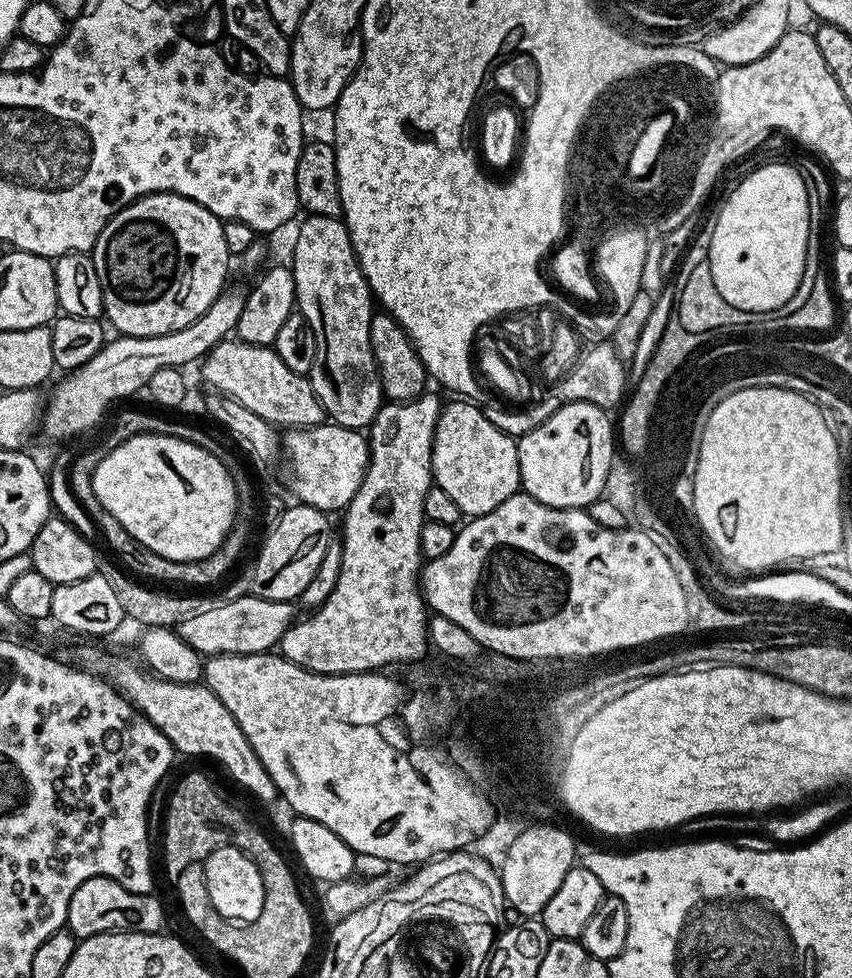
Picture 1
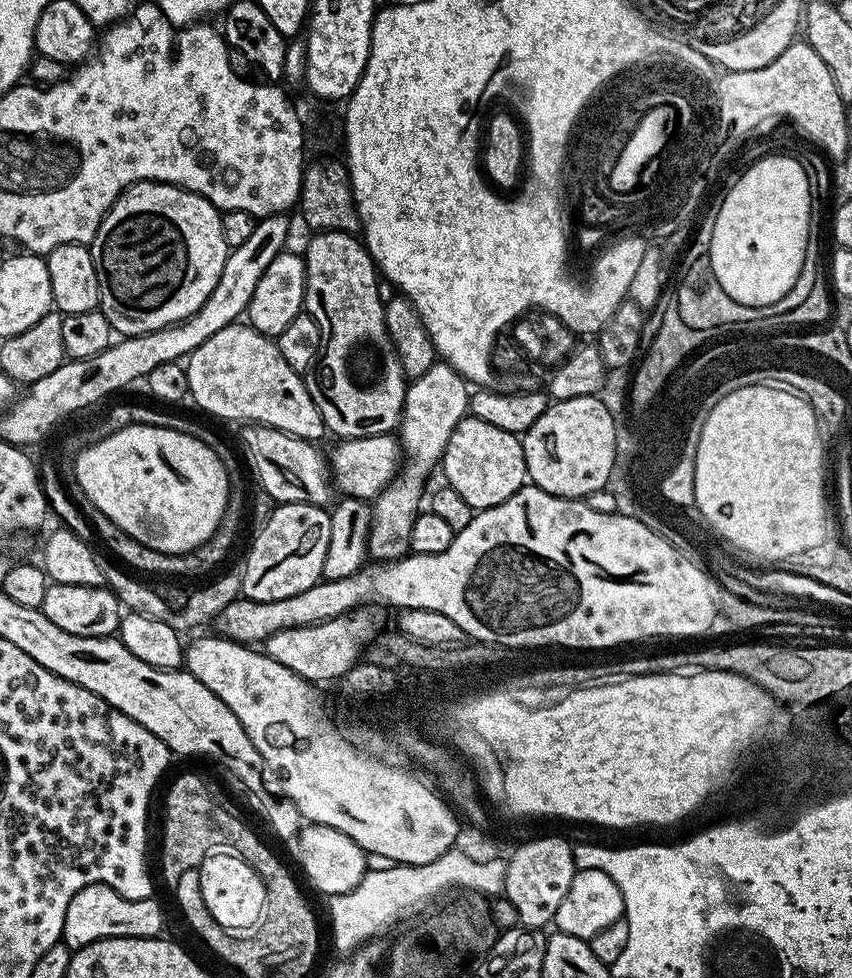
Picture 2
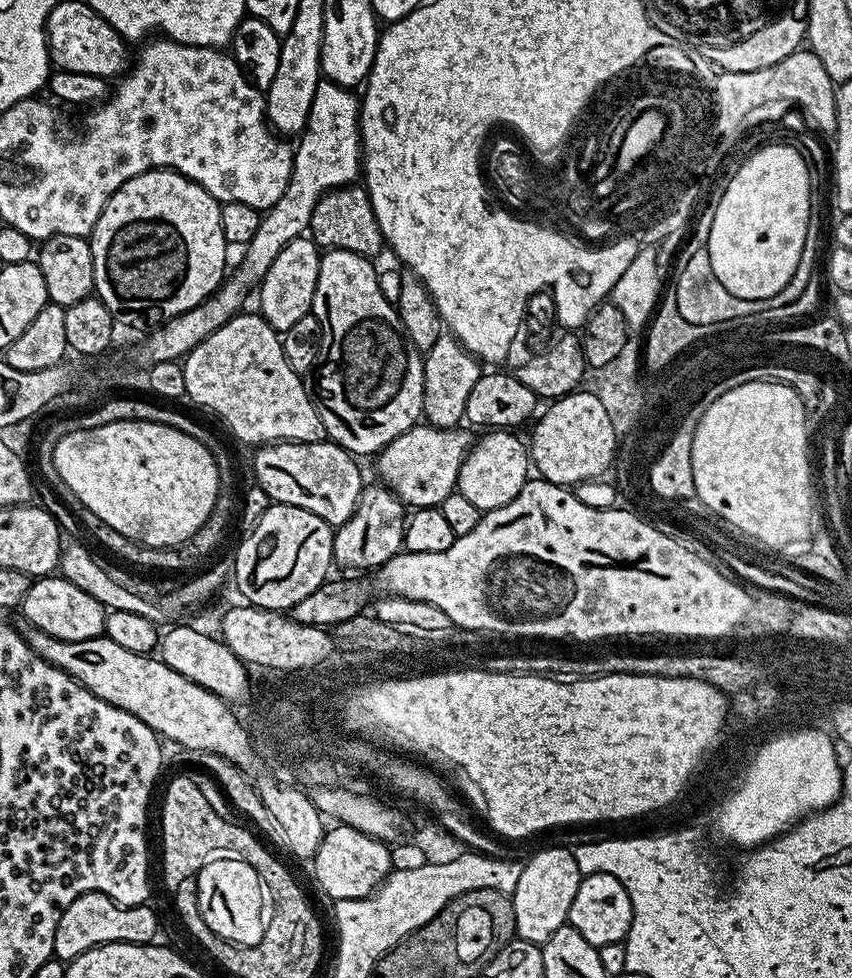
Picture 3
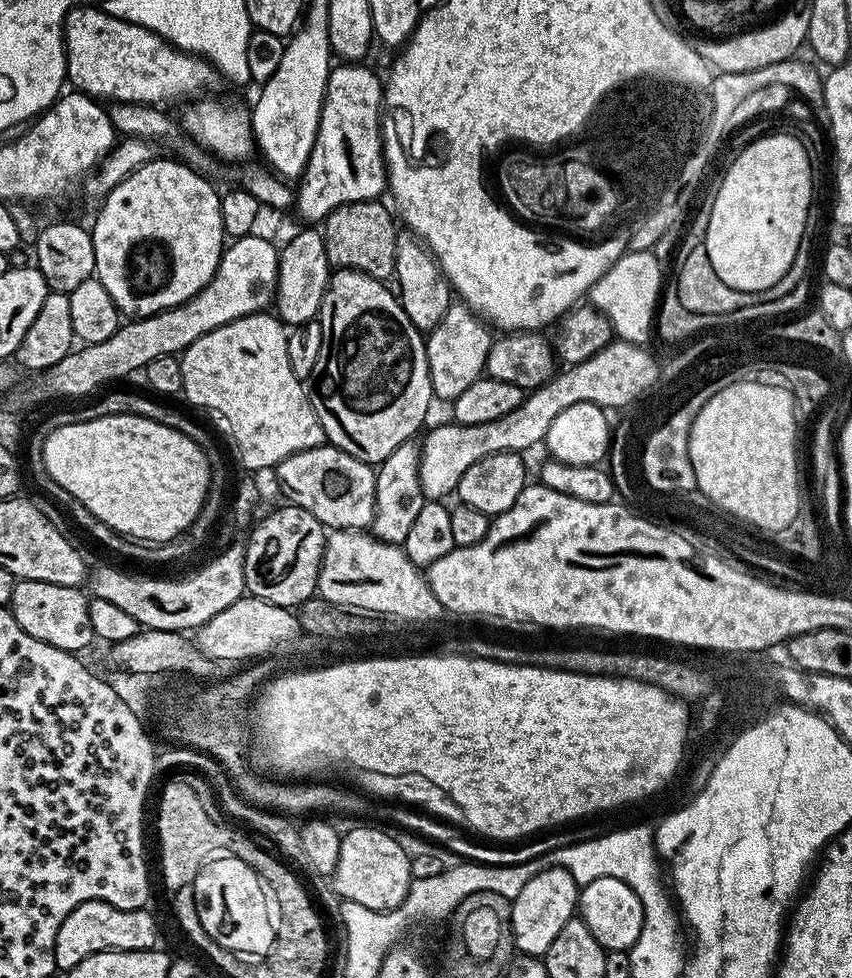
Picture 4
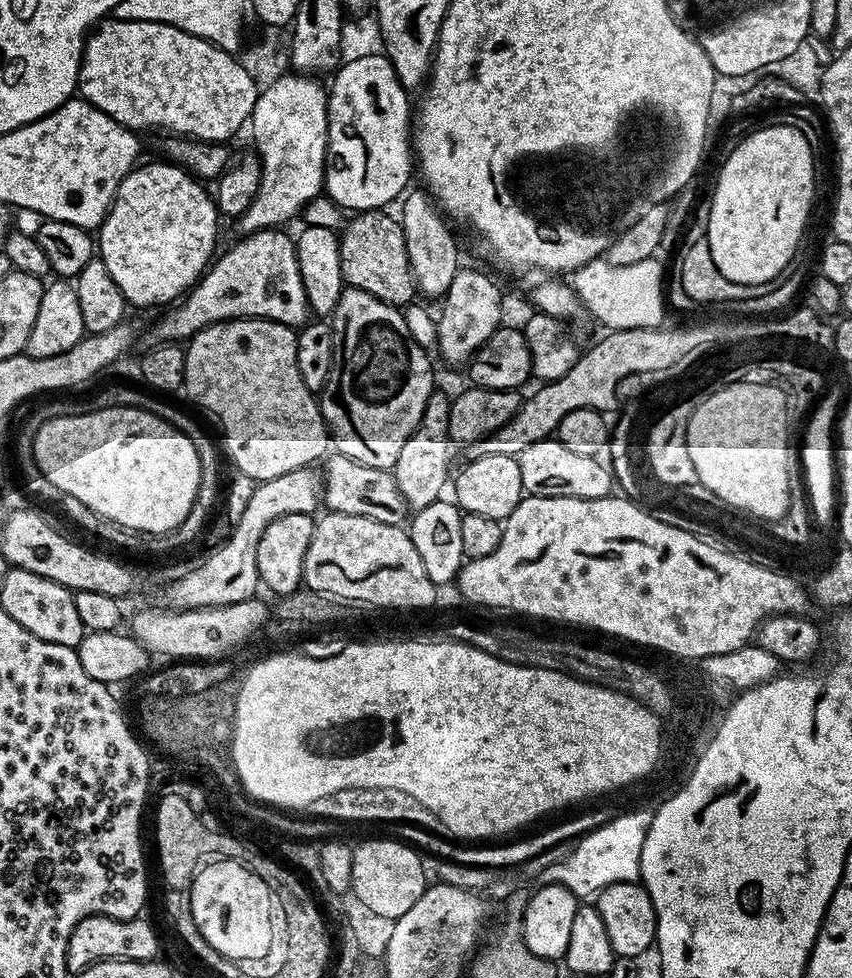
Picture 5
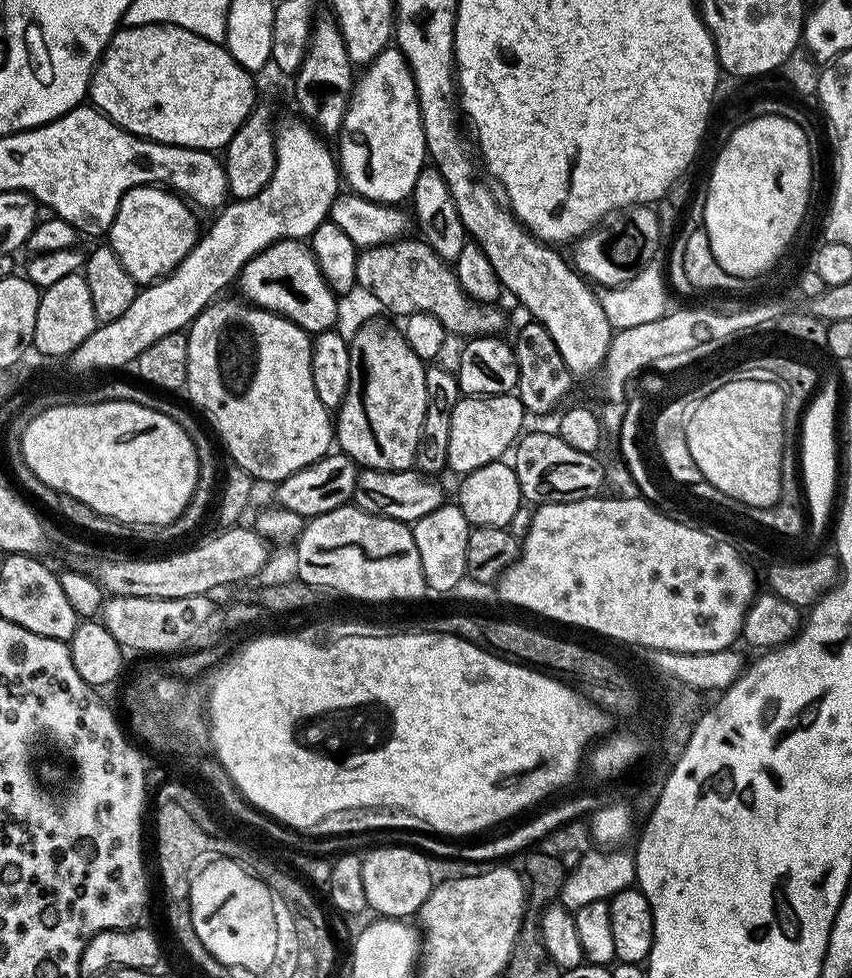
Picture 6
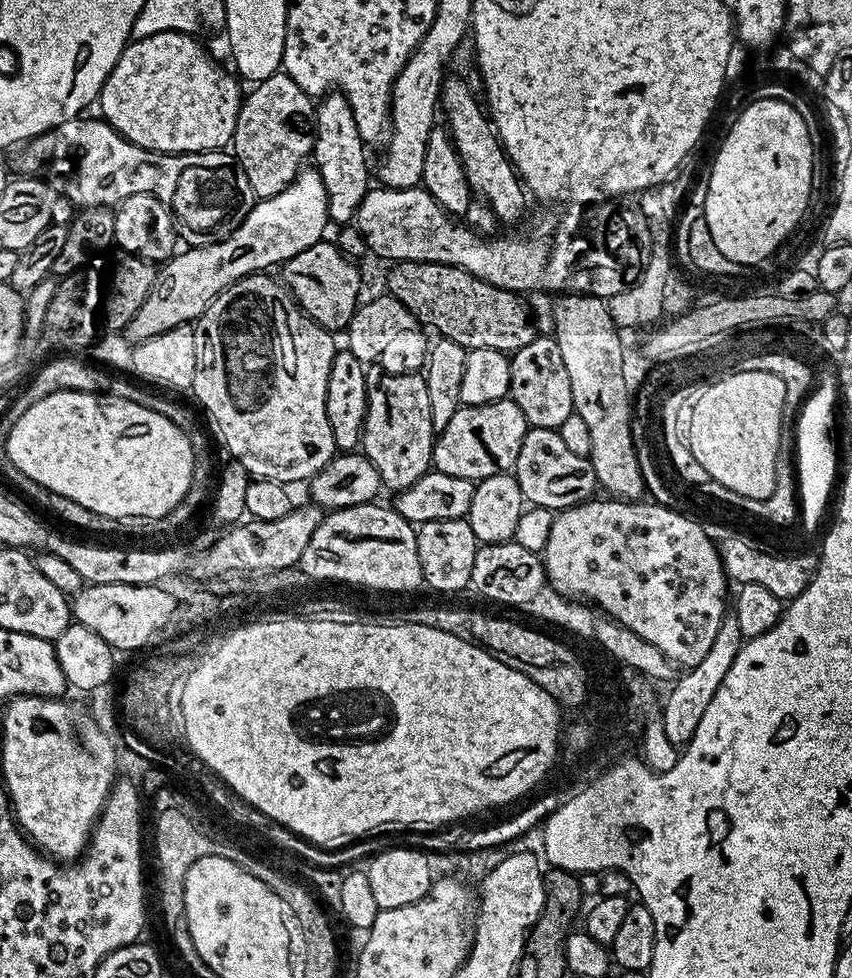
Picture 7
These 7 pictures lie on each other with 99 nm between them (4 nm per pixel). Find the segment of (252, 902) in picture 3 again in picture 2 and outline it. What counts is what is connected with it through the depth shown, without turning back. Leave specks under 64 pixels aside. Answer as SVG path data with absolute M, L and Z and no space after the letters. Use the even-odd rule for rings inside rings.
M221 850L219 852L212 853L211 856L208 856L200 864L198 871L200 873L200 885L202 886L202 902L206 902L206 910L210 910L210 914L214 918L214 922L218 922L226 930L240 930L236 928L248 928L244 930L252 930L255 929L257 925L259 925L264 915L264 884L261 882L258 873L255 872L245 860L227 850Z

